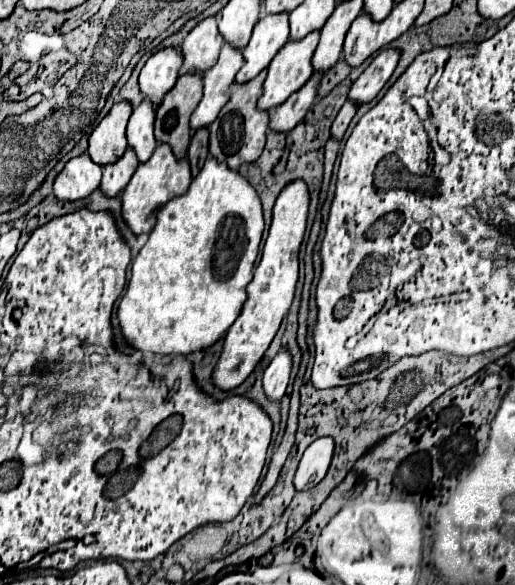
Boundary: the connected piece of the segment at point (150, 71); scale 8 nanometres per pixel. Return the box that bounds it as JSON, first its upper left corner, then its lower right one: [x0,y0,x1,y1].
[138,48,180,110]

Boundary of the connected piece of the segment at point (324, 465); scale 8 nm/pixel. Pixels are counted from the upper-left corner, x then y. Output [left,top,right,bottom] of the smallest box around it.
[294,438,334,490]

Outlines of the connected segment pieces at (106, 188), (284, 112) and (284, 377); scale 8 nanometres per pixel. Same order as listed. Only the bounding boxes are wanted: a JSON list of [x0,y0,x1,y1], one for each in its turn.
[[100,150,138,198],[270,74,322,132],[262,348,292,402]]

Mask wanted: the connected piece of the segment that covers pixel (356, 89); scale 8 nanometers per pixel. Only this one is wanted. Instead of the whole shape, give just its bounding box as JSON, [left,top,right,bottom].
[348,48,400,106]

